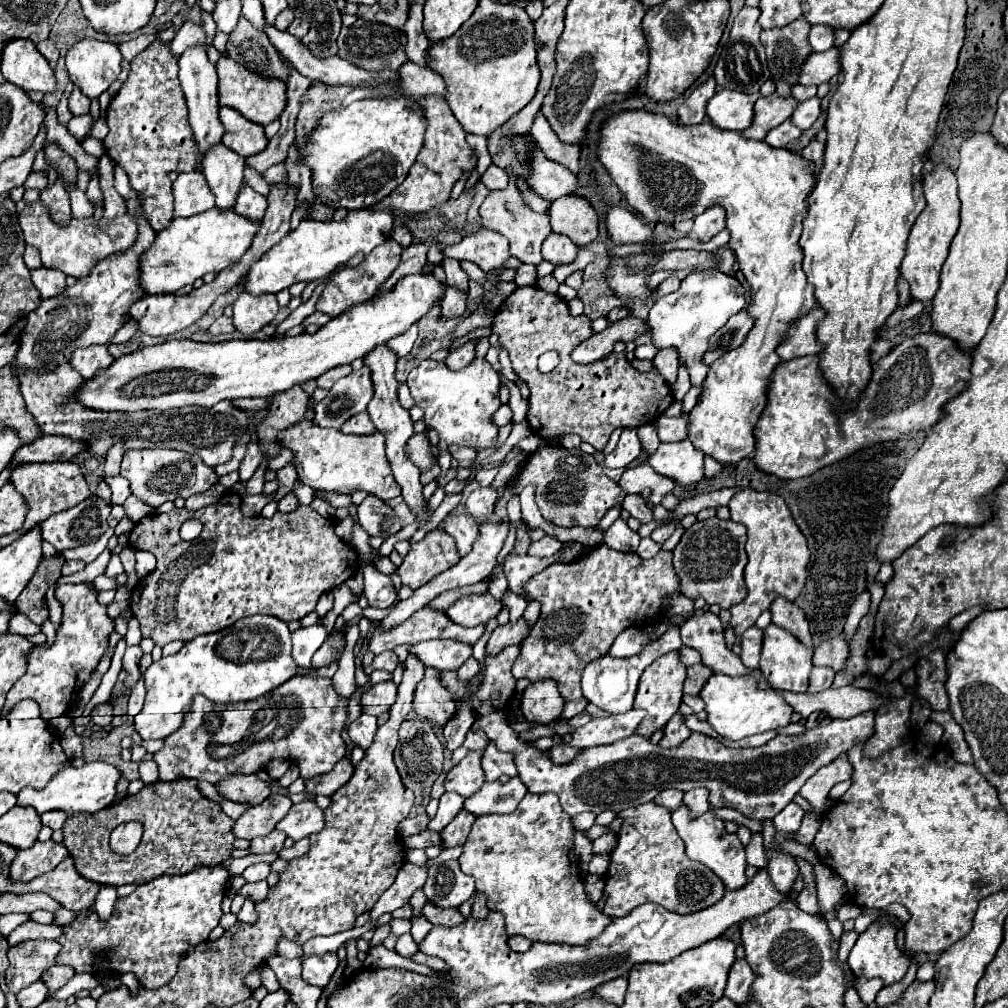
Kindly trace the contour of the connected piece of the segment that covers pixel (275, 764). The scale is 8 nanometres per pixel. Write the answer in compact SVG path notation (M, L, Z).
M275 759L270 762L270 767L268 767L267 770L270 776L275 779L280 779L289 767L290 763L287 760Z

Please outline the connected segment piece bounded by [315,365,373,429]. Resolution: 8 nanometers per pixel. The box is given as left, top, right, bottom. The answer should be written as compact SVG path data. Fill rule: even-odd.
M363 365L359 371L353 371L347 377L339 379L331 387L329 397L331 399L325 397L321 403L315 405L315 423L321 427L339 429L347 421L347 417L365 411L373 397L369 367Z

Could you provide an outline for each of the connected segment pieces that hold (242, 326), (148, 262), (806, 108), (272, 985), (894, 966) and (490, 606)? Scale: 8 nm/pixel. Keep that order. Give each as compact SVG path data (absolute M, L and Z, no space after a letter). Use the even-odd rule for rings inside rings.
M241 291L241 295L235 301L235 309L233 309L235 329L239 329L245 335L253 335L263 325L273 321L273 317L277 315L277 309L279 309L279 303L273 293L251 295L249 291Z
M217 207L195 217L173 219L141 255L141 287L149 295L175 293L177 289L201 279L205 273L221 273L245 255L259 231L259 225L261 223L247 217L239 217L233 209L221 211Z
M813 97L813 99L809 99L809 101L805 101L805 103L799 103L797 105L797 109L793 111L793 115L791 115L791 123L795 125L795 127L799 127L799 129L809 129L815 121L817 121L817 117L819 117L819 99L817 97Z
M263 966L262 969L262 986L264 986L270 993L280 989L280 985L275 976L275 973L268 966Z
M874 922L861 933L849 953L855 977L879 977L885 985L903 979L911 959L897 949L897 929L890 922Z
M491 593L465 595L447 609L447 617L461 627L477 627L497 617L501 609L503 609L503 603L497 601Z

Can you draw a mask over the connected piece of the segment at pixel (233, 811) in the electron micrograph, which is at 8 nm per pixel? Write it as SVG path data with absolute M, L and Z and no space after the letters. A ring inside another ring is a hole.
M215 793L213 795L213 799L215 801L219 801L219 805L221 805L221 809L233 819L233 821L237 821L237 817L241 817L251 805L243 805L243 803L235 803L235 801L229 801L229 799L225 799L225 797L221 797L219 793Z

